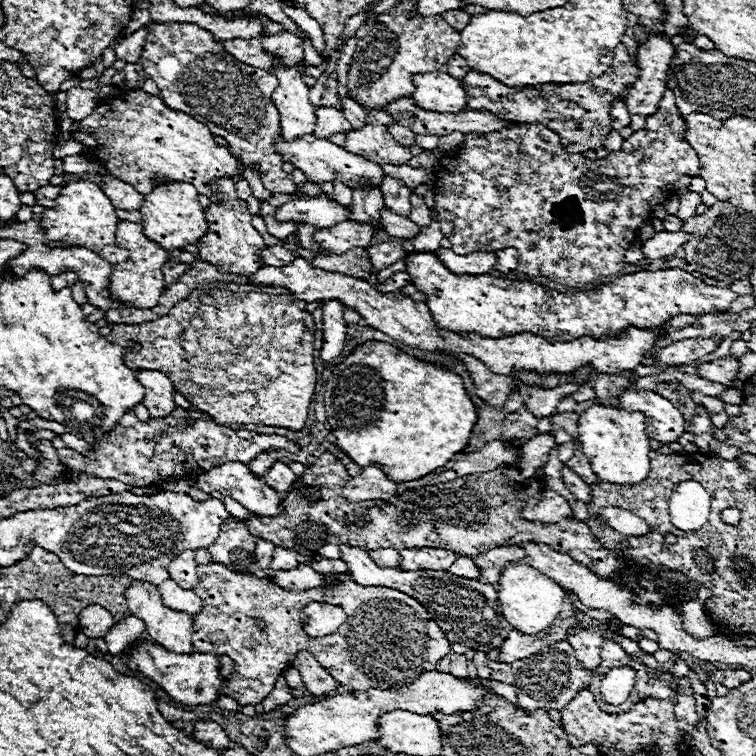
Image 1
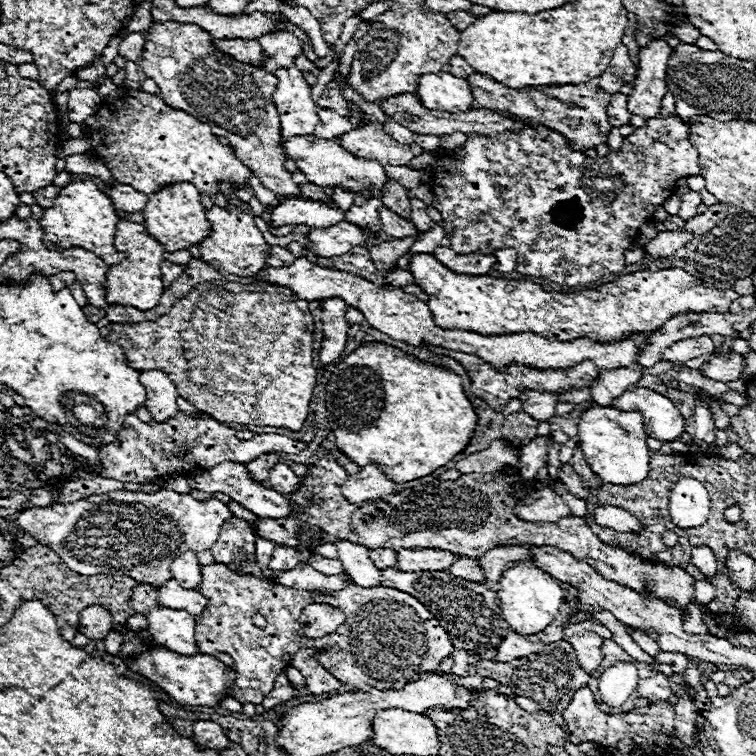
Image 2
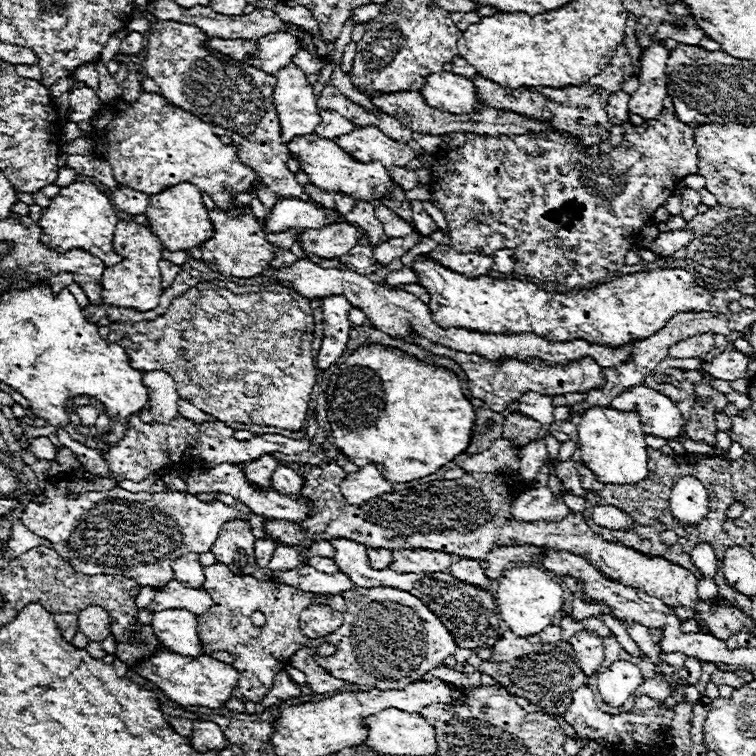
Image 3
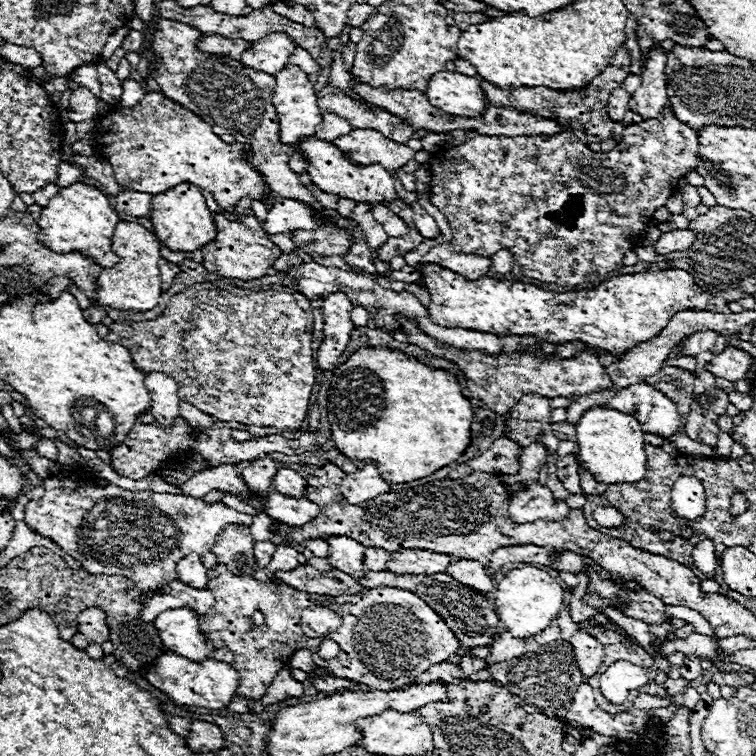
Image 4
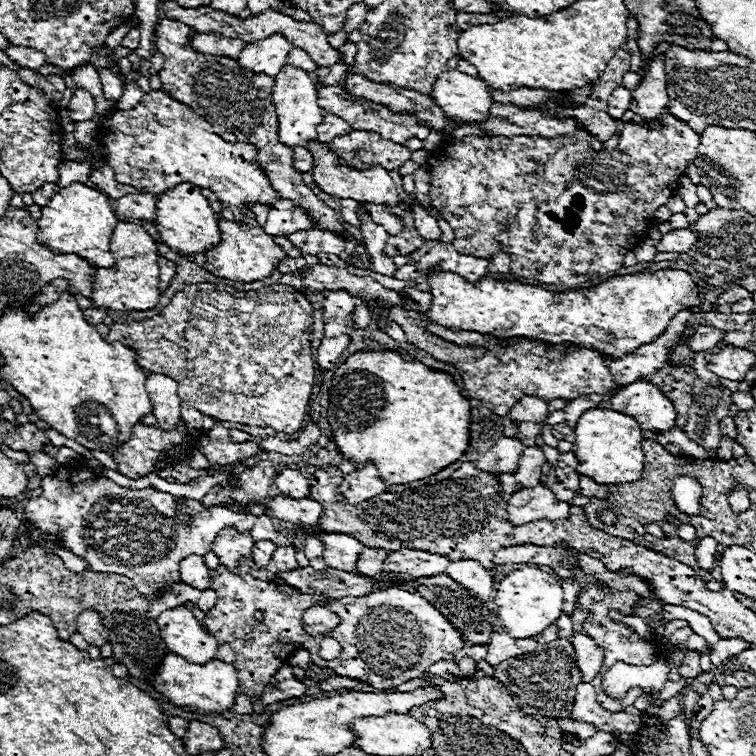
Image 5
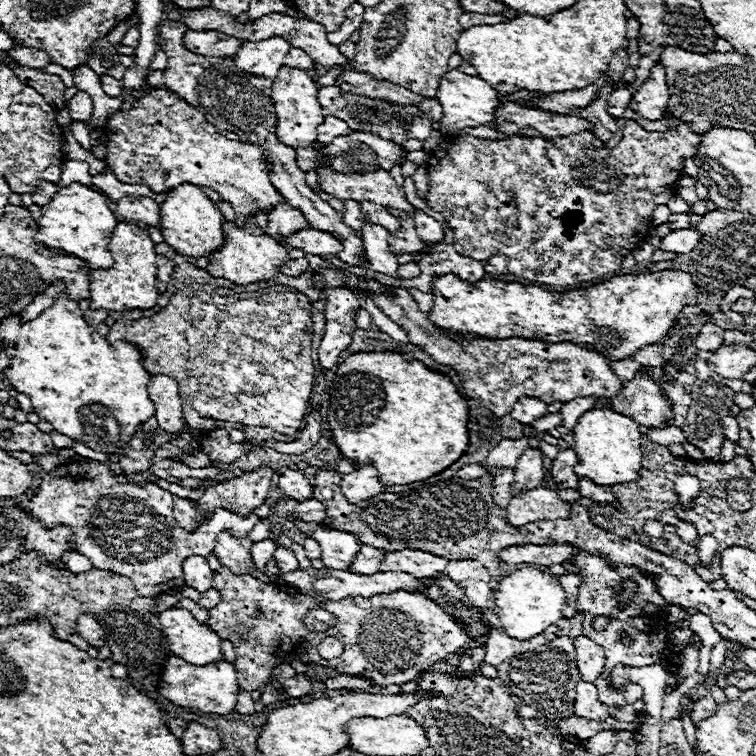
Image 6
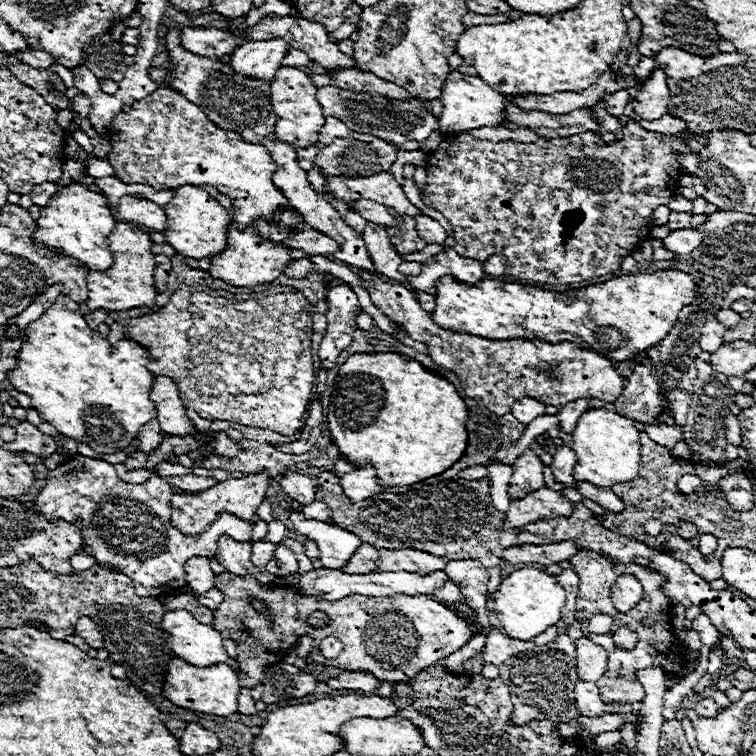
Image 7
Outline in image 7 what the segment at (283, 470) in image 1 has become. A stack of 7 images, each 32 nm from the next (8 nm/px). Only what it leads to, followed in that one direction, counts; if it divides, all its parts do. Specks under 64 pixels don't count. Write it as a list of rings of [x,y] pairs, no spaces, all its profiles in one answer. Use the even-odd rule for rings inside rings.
[[[286,472],[280,478],[280,488],[286,492],[288,498],[296,500],[298,504],[308,504],[312,500],[316,500],[316,486],[312,482],[312,478],[300,474],[300,472]]]

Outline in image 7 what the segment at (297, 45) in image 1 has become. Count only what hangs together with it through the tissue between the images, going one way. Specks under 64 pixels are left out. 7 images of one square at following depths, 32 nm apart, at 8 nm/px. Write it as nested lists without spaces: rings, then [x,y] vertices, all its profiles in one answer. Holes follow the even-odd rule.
[[[272,38],[268,42],[244,42],[232,54],[232,68],[252,78],[272,80],[276,70],[282,66],[286,52],[288,44],[282,38]]]

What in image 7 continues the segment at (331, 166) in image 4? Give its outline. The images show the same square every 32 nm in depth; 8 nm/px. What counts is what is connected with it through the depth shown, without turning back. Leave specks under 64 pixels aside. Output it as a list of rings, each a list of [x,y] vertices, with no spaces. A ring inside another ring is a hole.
[[[378,172],[374,176],[326,176],[326,190],[344,202],[372,200],[382,206],[390,206],[400,214],[416,216],[420,210],[408,202],[402,186],[390,172]]]

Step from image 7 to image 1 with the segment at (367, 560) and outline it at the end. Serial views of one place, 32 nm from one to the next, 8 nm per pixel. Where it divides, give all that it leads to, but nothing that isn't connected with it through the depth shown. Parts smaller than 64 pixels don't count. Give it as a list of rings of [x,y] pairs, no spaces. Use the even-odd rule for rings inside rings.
[[[380,548],[380,550],[370,550],[370,558],[378,566],[400,566],[400,554],[394,548]]]

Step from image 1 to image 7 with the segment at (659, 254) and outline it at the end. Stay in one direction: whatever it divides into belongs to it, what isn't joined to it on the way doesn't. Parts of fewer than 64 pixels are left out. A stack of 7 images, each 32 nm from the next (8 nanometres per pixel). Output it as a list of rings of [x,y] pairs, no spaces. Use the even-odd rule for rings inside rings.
[[[686,228],[686,230],[672,230],[664,240],[662,240],[662,248],[670,250],[674,254],[690,254],[692,250],[696,250],[704,240],[704,234],[700,234],[694,228]]]

